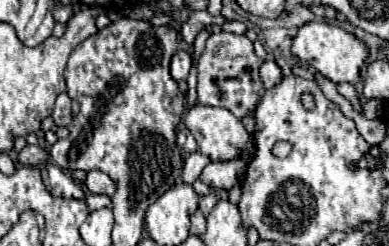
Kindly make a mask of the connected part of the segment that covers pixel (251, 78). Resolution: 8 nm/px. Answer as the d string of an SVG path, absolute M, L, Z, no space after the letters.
M214 32L206 40L206 48L198 60L198 102L202 106L218 106L230 110L236 118L252 116L260 104L266 88L260 76L262 58L256 56L252 42L246 36L230 32Z

